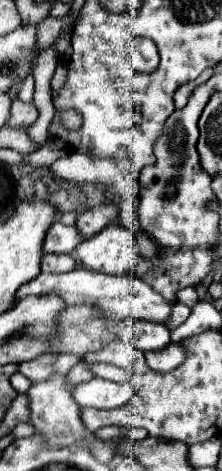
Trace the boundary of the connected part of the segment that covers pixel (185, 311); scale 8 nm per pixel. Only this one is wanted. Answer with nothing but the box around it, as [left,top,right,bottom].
[166,304,190,328]

